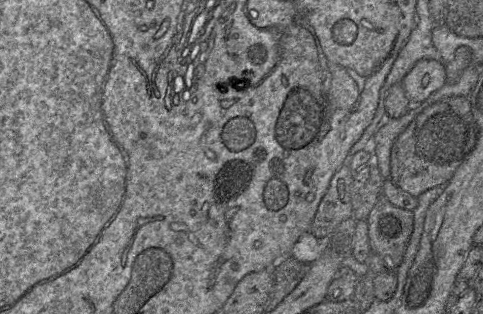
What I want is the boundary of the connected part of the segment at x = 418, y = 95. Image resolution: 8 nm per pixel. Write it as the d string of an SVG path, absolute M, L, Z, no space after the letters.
M434 59L419 60L401 83L410 105L420 104L446 83L445 64Z

